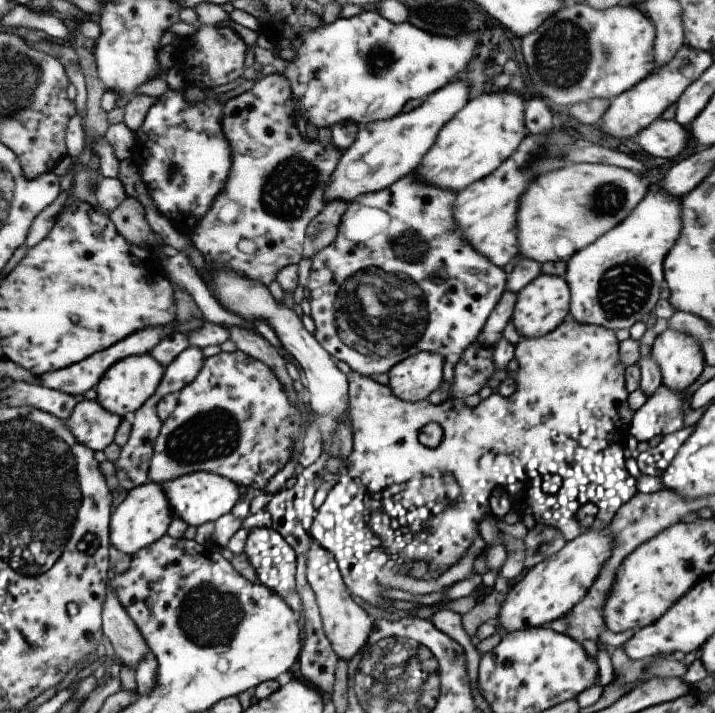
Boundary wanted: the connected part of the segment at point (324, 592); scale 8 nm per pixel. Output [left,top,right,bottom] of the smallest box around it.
[306,539,375,662]

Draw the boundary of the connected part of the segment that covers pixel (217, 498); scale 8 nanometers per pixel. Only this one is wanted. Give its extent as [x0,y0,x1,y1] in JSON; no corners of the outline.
[159,472,242,526]

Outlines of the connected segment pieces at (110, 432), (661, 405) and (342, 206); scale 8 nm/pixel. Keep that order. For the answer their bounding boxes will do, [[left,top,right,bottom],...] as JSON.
[[65,399,122,451],[630,385,686,442],[303,200,348,259]]

